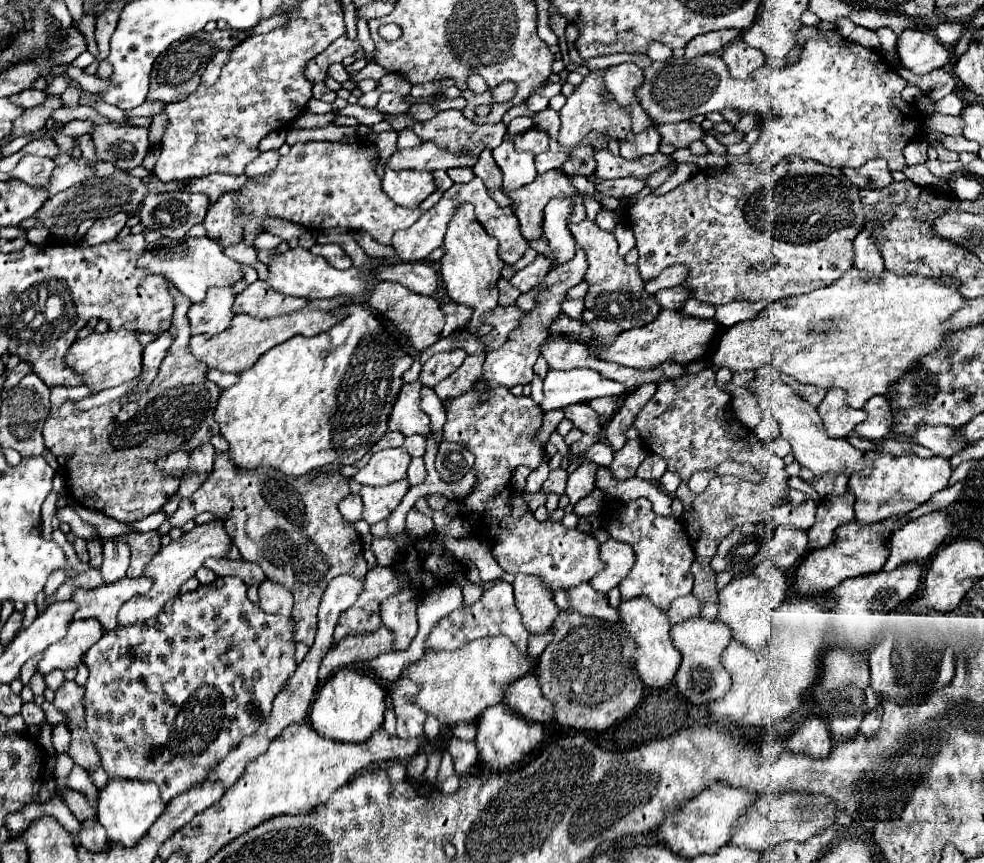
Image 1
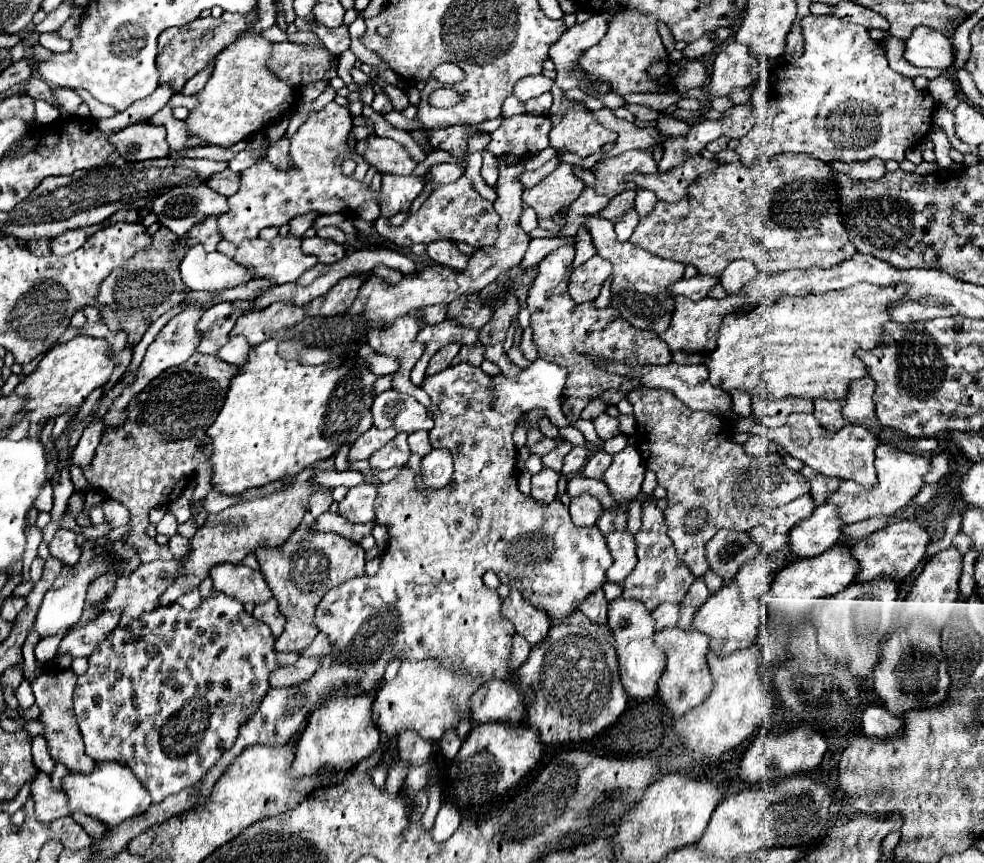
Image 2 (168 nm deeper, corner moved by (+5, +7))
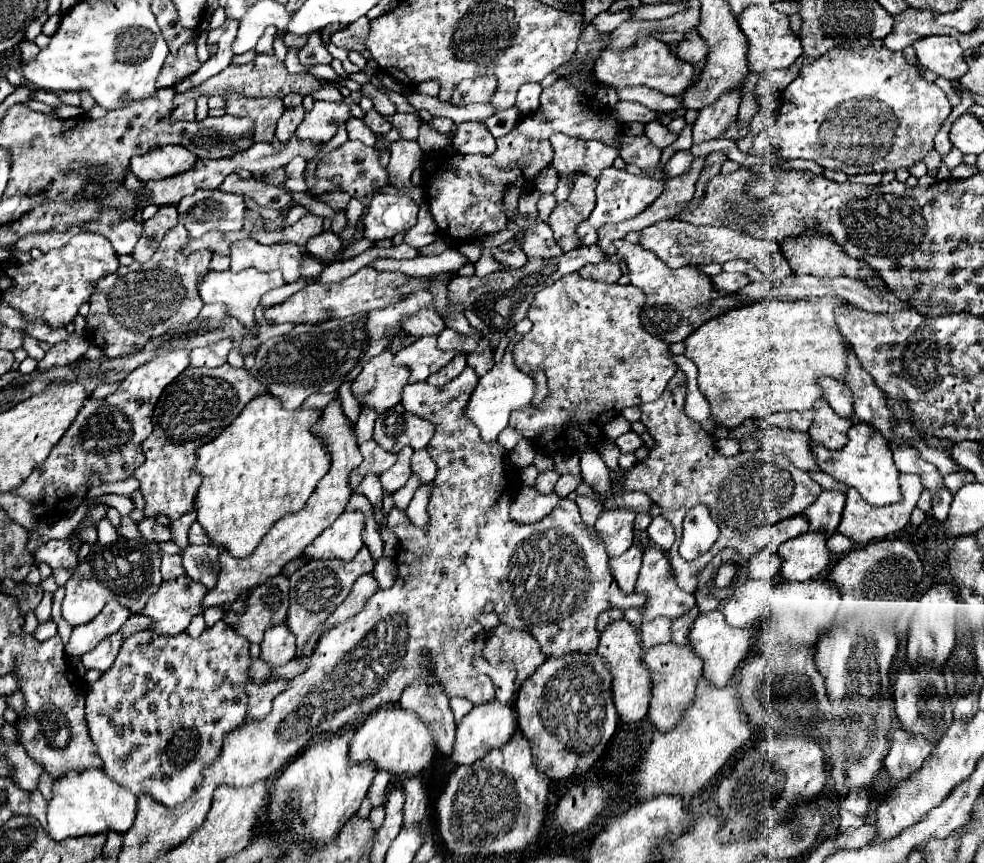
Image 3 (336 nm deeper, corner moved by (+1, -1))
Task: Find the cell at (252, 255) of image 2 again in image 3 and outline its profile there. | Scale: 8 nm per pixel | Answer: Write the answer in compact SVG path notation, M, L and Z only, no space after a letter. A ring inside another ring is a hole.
M238 240L230 244L230 270L240 272L250 266L260 272L280 270L286 282L296 282L300 278L300 254L296 244L262 246L254 240Z

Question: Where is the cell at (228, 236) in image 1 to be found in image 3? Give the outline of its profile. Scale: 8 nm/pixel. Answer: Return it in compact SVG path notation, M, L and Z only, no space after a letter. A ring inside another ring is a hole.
M176 224L174 228L170 228L166 232L166 236L162 238L156 254L144 262L132 262L130 266L120 266L114 274L108 274L106 278L102 278L102 282L98 282L98 286L94 286L94 294L90 294L90 312L86 316L86 340L100 348L108 358L118 358L122 354L128 354L134 348L140 348L148 342L148 338L152 336L162 336L168 328L180 326L180 324L188 324L192 322L198 312L202 310L202 300L198 294L198 282L202 280L202 274L208 272L208 262L212 258L210 250L200 250L196 254L190 256L182 256L180 250L186 244L188 236L184 232L182 224Z

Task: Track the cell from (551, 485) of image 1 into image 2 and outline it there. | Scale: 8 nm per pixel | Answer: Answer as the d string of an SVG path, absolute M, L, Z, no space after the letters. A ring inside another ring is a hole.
M540 470L532 476L532 496L542 504L550 504L556 498L560 474L554 470Z

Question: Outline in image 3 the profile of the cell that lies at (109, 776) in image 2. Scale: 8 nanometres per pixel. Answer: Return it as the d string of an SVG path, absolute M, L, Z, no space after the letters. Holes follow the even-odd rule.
M100 768L84 770L82 774L66 774L66 778L56 778L52 794L52 800L48 802L48 834L56 842L72 836L100 834L108 828L124 834L136 818L136 794L118 786Z

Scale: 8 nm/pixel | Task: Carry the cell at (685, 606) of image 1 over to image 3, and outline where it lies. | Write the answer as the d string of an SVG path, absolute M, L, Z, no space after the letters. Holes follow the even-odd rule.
M654 618L650 622L644 622L640 626L640 638L642 638L642 646L648 650L652 646L658 646L658 644L666 644L670 642L670 624L672 620L670 618Z

